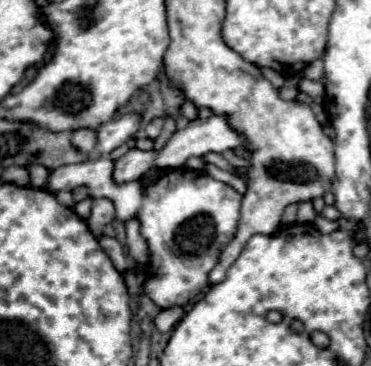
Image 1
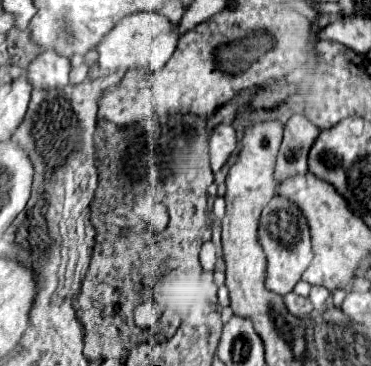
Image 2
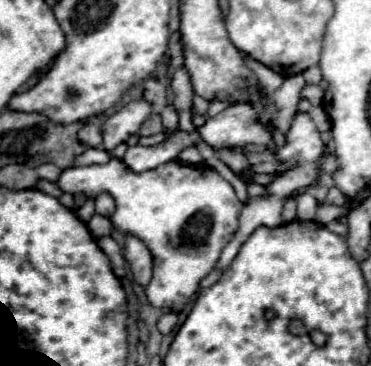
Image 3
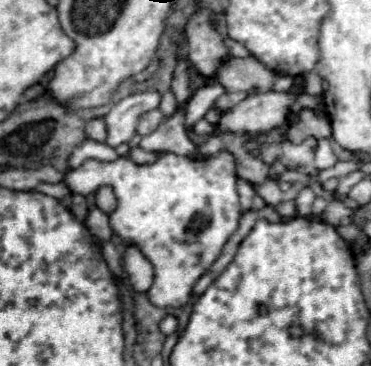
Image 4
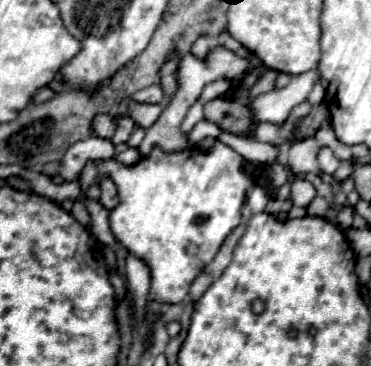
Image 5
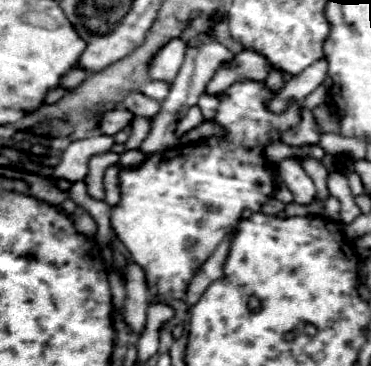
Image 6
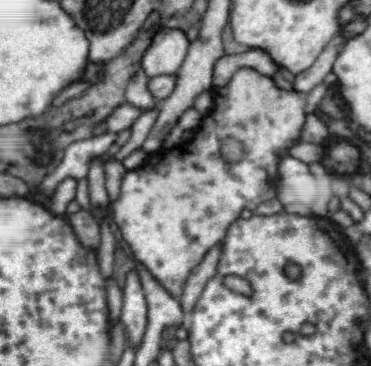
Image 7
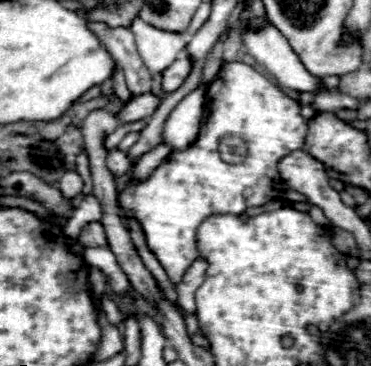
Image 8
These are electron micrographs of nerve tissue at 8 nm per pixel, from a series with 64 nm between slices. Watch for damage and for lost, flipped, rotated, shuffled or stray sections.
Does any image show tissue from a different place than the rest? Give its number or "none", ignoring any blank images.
2

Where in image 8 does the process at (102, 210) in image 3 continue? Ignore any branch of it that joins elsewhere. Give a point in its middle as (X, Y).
(117, 161)

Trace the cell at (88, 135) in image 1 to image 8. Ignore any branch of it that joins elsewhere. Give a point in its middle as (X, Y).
(140, 108)

